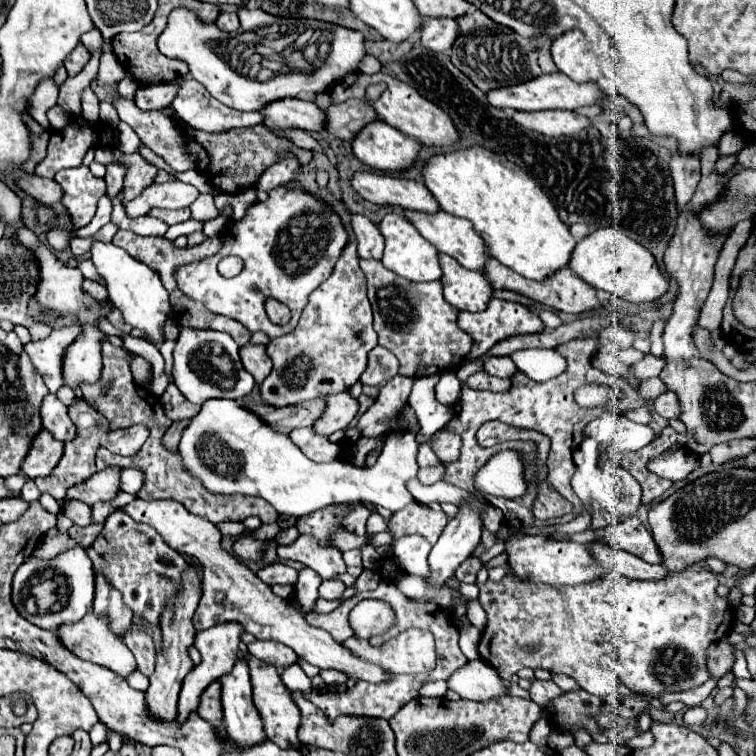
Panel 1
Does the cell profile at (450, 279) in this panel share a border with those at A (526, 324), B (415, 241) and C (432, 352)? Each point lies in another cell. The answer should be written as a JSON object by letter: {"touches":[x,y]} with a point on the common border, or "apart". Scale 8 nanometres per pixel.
{"A":{"touches":[476,311]},"B":{"touches":[439,265]},"C":{"touches":[444,297]}}

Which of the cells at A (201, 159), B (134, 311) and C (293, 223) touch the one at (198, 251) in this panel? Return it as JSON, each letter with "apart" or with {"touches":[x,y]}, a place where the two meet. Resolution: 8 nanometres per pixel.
{"A":"apart","B":{"touches":[139,260]},"C":{"touches":[195,259]}}

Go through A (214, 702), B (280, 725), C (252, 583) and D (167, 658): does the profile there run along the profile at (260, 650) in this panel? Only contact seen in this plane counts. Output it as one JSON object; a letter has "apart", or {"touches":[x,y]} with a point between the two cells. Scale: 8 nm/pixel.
{"A":"apart","B":{"touches":[265,662]},"C":{"touches":[282,644]},"D":"apart"}

